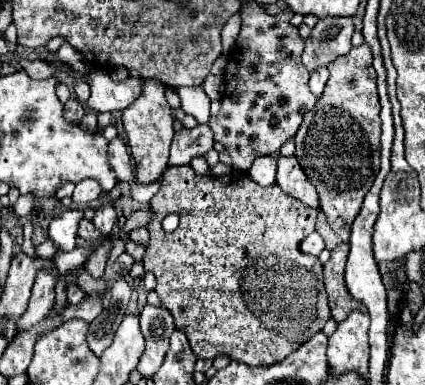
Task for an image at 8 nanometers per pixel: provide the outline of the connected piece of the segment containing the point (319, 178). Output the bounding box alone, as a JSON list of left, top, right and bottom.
[294,44,380,242]

